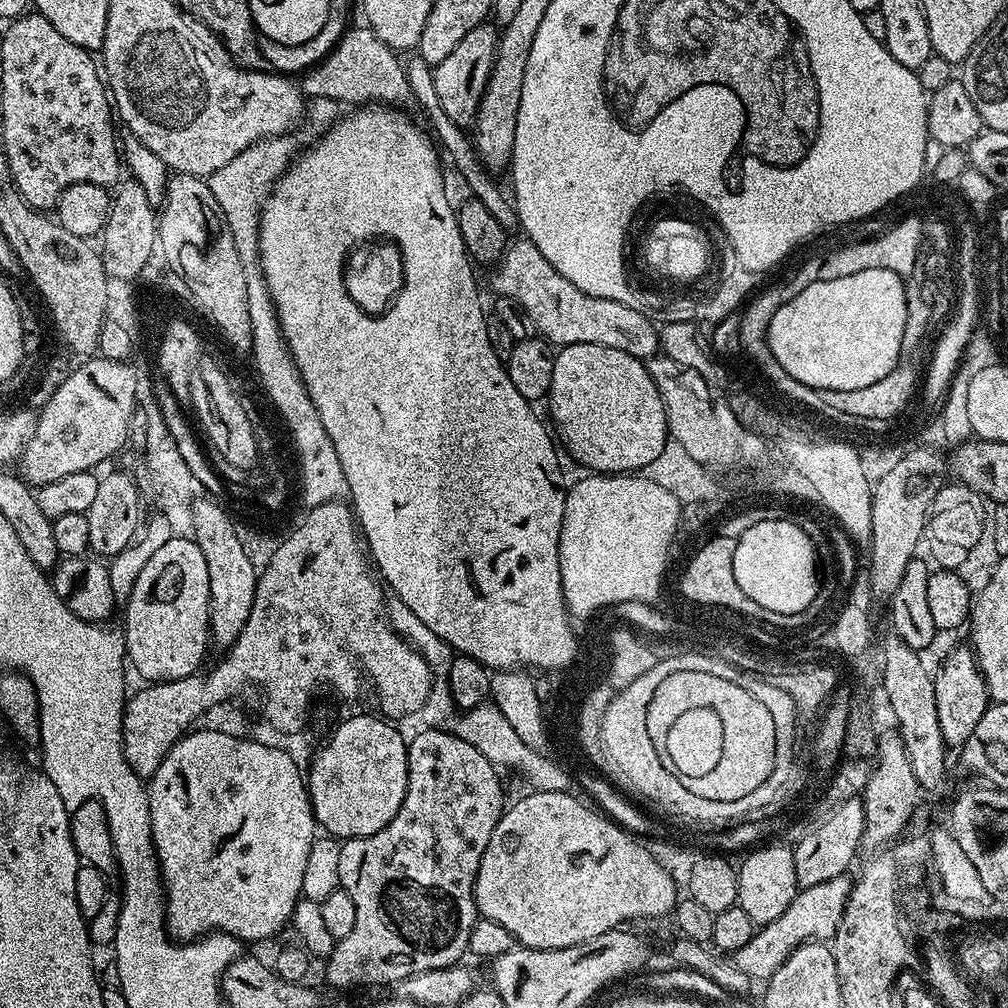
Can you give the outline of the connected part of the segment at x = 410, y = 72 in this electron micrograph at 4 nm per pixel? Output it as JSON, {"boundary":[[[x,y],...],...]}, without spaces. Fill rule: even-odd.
{"boundary":[[[419,56],[409,57],[406,62],[405,72],[408,76],[408,88],[411,97],[426,110],[426,114],[434,125],[436,132],[435,139],[441,142],[446,150],[449,158],[452,160],[453,166],[468,186],[469,192],[475,199],[480,200],[490,214],[501,223],[504,232],[514,234],[519,231],[519,220],[517,218],[515,207],[511,201],[506,202],[501,190],[494,186],[491,178],[491,173],[484,168],[480,163],[480,158],[476,154],[476,150],[472,145],[471,139],[467,136],[465,129],[458,124],[452,122],[449,116],[441,108],[441,103],[438,102],[437,92],[434,90],[434,80],[431,65],[428,65],[425,60]]]}

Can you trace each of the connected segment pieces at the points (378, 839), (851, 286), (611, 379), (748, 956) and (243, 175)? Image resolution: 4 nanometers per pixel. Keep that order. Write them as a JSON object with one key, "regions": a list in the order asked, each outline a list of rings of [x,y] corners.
{"regions":[[[[421,727],[421,732],[416,737],[407,741],[408,745],[408,793],[402,802],[400,812],[394,816],[378,834],[369,836],[353,836],[345,839],[341,843],[341,853],[338,859],[339,887],[354,898],[354,906],[358,913],[358,922],[354,922],[354,930],[346,934],[346,938],[335,941],[331,951],[336,955],[336,972],[344,976],[344,968],[348,972],[356,972],[356,980],[374,980],[378,986],[392,984],[399,985],[401,980],[410,978],[414,974],[422,974],[426,970],[442,970],[461,963],[460,960],[468,952],[470,936],[478,919],[478,909],[476,906],[476,875],[480,869],[482,858],[486,854],[486,848],[490,846],[490,838],[496,829],[496,823],[506,811],[504,804],[504,788],[500,785],[500,776],[497,765],[479,753],[470,743],[464,742],[462,738],[456,737],[454,733],[444,731],[441,728]]],[[[860,266],[848,276],[816,280],[792,301],[781,306],[768,326],[769,350],[773,352],[775,363],[806,387],[830,391],[852,391],[859,387],[869,387],[890,374],[895,366],[902,346],[907,312],[905,277],[894,270],[868,270],[865,266]]],[[[566,344],[555,353],[552,361],[552,385],[546,397],[547,403],[552,403],[552,420],[555,435],[559,443],[568,447],[568,452],[581,464],[582,467],[588,468],[592,474],[636,474],[647,464],[652,464],[664,452],[664,447],[670,444],[670,435],[668,430],[667,411],[664,408],[663,398],[655,385],[654,378],[648,372],[647,363],[639,360],[637,356],[626,354],[622,350],[614,350],[610,346],[594,346],[593,344]]],[[[845,874],[830,882],[822,882],[818,886],[800,888],[795,898],[774,918],[774,922],[763,925],[742,950],[731,953],[731,963],[742,969],[754,982],[766,982],[790,958],[790,954],[798,946],[813,942],[828,942],[836,935],[842,914],[848,905],[849,894],[852,893],[853,877]]],[[[291,135],[274,136],[258,140],[246,146],[222,170],[207,177],[212,197],[216,200],[224,221],[228,224],[230,234],[234,238],[234,246],[240,255],[240,261],[246,266],[252,266],[258,260],[258,245],[260,243],[260,214],[262,205],[272,187],[288,167],[290,158],[295,157],[298,147],[291,140]]]]}

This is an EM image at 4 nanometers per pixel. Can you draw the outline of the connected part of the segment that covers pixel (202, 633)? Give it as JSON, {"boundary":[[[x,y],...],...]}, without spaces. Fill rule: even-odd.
{"boundary":[[[191,538],[165,539],[154,554],[142,566],[142,574],[134,582],[124,608],[124,646],[127,659],[136,667],[144,682],[181,680],[201,671],[204,651],[210,648],[208,631],[208,603],[210,602],[210,570],[206,570],[206,558]]]}

